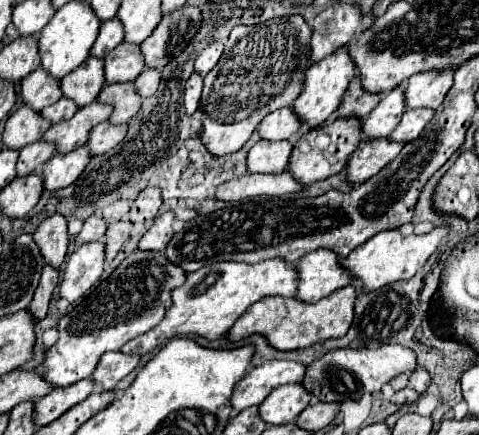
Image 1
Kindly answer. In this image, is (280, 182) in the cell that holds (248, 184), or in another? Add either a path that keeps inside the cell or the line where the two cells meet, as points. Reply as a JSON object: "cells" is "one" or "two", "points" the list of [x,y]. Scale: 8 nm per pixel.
{"cells":"one","points":[[264,184]]}

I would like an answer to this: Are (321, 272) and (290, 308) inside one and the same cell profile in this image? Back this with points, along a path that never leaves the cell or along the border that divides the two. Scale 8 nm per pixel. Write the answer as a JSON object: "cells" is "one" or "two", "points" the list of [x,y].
{"cells":"two","points":[[296,298],[307,303],[314,303],[334,293],[341,287],[352,285]]}

